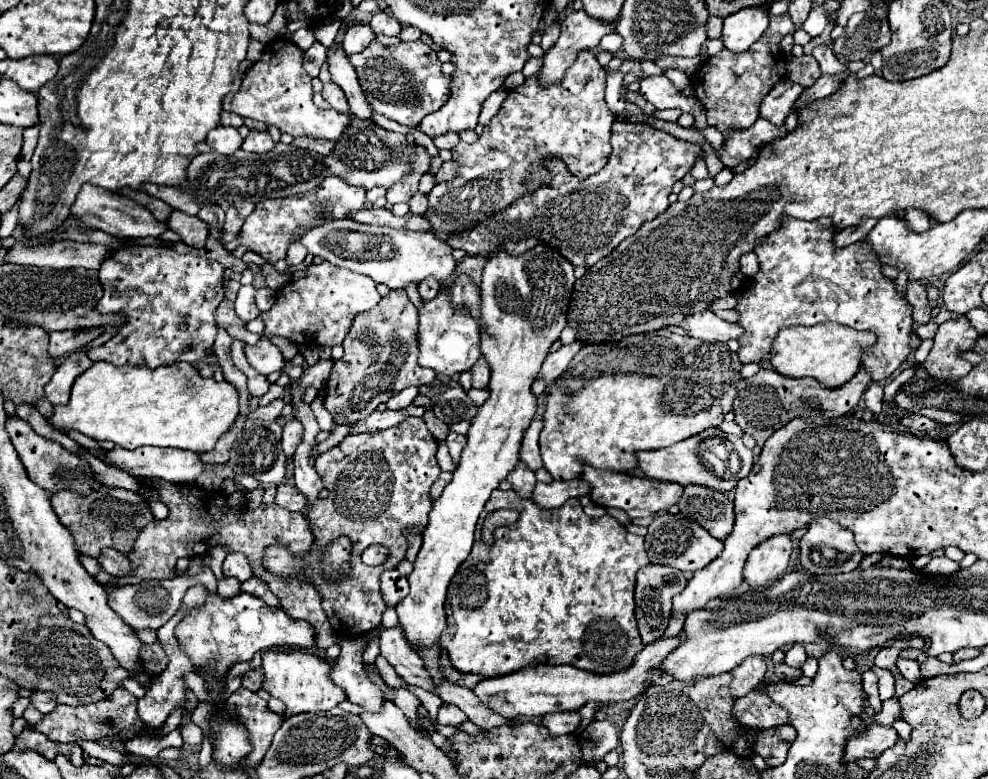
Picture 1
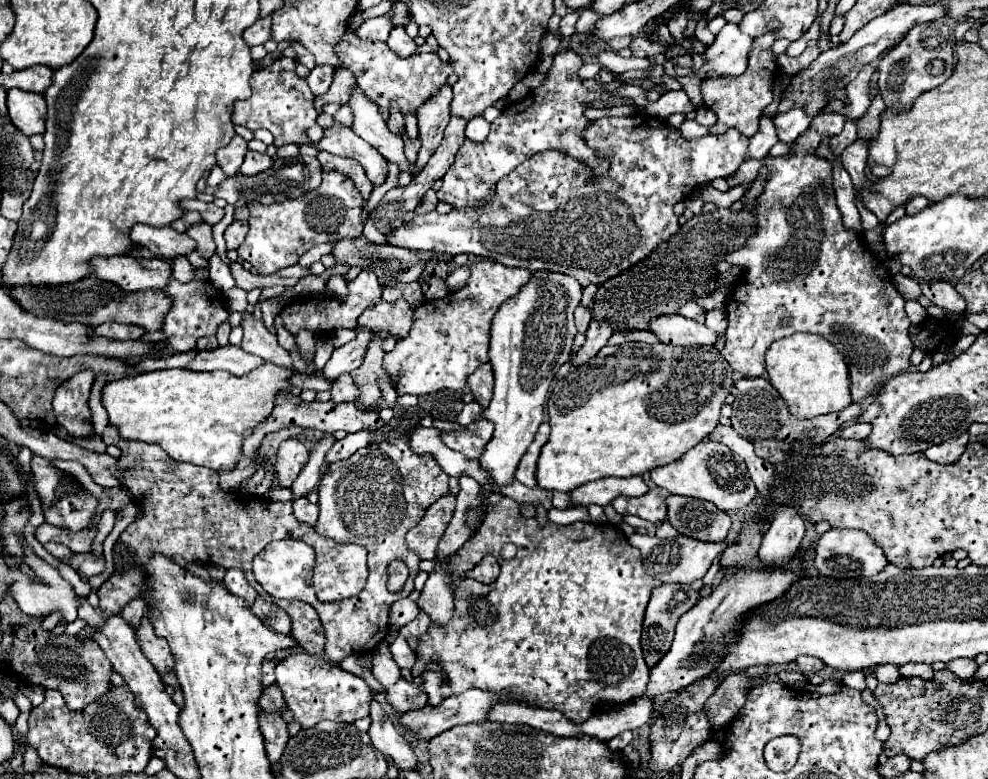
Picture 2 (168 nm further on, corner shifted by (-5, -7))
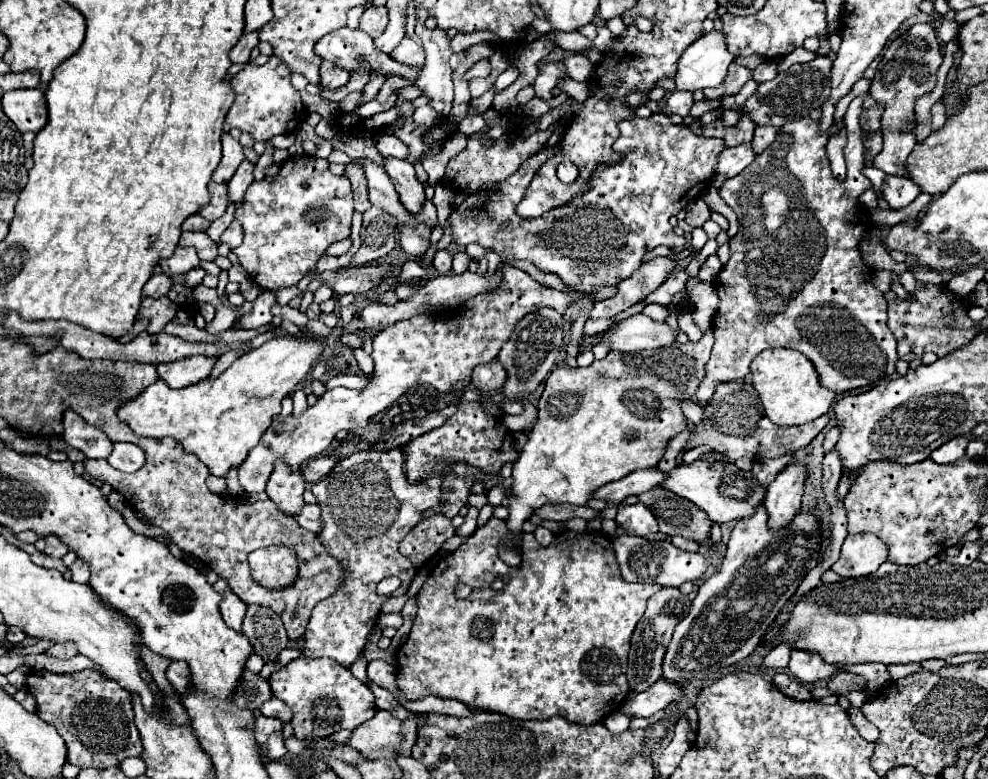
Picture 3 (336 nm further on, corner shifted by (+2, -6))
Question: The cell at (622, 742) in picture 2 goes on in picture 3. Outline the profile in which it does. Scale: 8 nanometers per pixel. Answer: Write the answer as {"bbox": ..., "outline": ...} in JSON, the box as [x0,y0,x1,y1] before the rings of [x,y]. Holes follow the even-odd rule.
{"bbox":[604,711,632,735],"outline":[[[616,711],[616,713],[612,713],[610,717],[604,719],[604,725],[616,735],[616,733],[626,731],[628,725],[630,725],[630,721],[632,721],[632,715],[624,715],[622,711]]]}

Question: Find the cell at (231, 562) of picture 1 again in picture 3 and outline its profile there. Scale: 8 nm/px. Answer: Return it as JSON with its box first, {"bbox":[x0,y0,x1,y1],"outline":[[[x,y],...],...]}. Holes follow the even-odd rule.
{"bbox":[214,579,246,631],"outline":[[[218,579],[214,583],[214,589],[220,591],[220,595],[222,595],[220,613],[222,613],[224,623],[228,627],[234,627],[234,631],[240,631],[242,619],[244,619],[244,613],[246,613],[246,605],[230,591],[230,587],[228,587],[228,583],[224,579]]]}

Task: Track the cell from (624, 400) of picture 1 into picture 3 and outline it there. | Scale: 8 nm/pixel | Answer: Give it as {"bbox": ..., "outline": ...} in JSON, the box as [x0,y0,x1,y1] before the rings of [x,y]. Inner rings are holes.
{"bbox":[500,337,708,567],"outline":[[[702,337],[698,343],[672,343],[656,351],[638,351],[632,355],[620,355],[618,351],[612,351],[602,361],[594,361],[590,367],[556,367],[548,375],[544,393],[538,403],[538,423],[534,425],[528,443],[522,447],[520,457],[512,467],[506,525],[510,533],[514,533],[514,539],[512,543],[500,545],[500,559],[504,563],[514,567],[520,565],[522,525],[536,509],[554,503],[586,505],[594,491],[600,489],[600,485],[618,481],[636,469],[650,469],[658,465],[666,451],[666,443],[686,429],[686,417],[680,409],[680,403],[688,397],[694,397],[700,385],[704,365],[708,361],[706,345],[706,339]]]}

